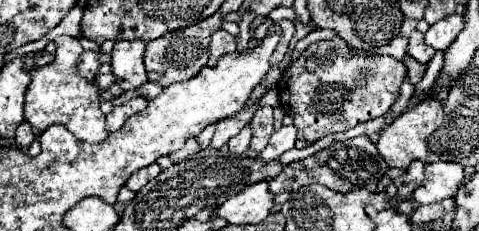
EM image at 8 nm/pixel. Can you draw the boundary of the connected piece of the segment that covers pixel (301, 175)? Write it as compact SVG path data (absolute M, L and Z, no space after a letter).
M358 136L352 140L344 140L344 142L332 142L332 146L316 152L314 156L288 164L276 178L270 180L270 192L272 194L294 192L312 182L318 182L336 192L350 192L354 188L366 188L368 192L376 192L376 186L380 178L386 174L386 170L388 170L388 164L380 156L378 148L370 142L370 138Z

